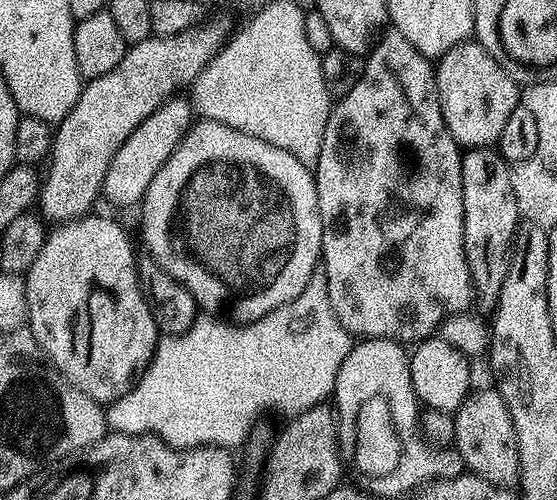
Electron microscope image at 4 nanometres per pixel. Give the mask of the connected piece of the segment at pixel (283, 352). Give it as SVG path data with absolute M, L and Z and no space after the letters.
M317 267L298 299L256 321L236 324L216 315L200 315L185 333L161 336L156 342L156 354L132 389L107 406L107 428L117 433L151 433L176 449L216 445L235 450L235 445L243 446L252 434L252 426L267 418L267 413L291 419L302 411L310 411L310 407L325 404L335 394L338 371L353 344L352 334L338 323L338 315L330 307L326 271Z

